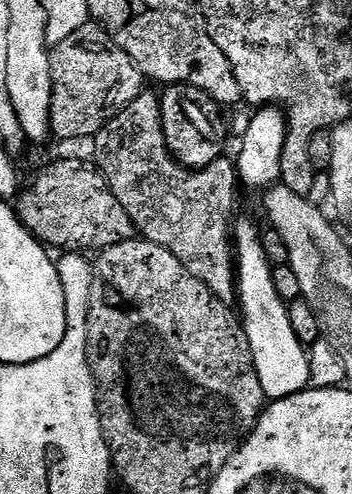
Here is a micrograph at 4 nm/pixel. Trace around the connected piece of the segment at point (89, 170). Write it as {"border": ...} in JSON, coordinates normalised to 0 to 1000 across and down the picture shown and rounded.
{"border":[[[170,322],[119,340],[54,407],[57,451],[116,492],[162,500],[170,512],[281,512],[392,476],[381,447],[307,381],[301,358],[253,324]]]}

